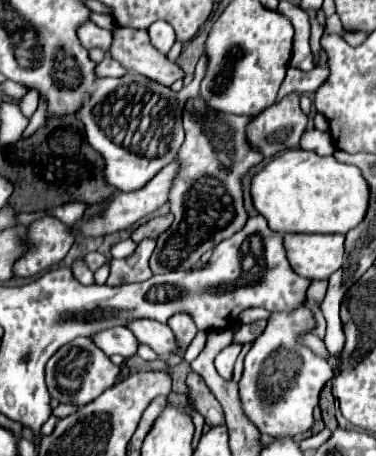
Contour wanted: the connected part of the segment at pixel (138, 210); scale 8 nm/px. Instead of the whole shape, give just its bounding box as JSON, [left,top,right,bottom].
[77,163,179,235]

